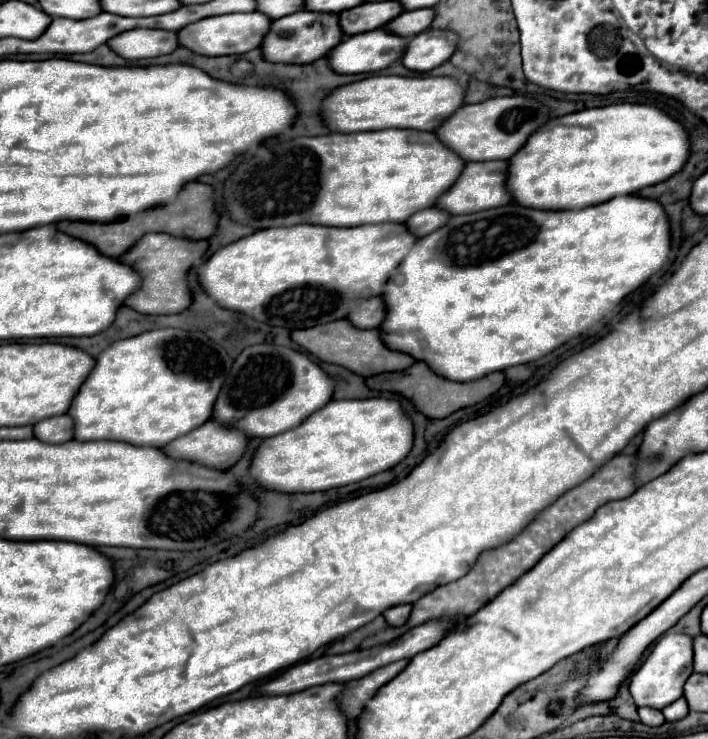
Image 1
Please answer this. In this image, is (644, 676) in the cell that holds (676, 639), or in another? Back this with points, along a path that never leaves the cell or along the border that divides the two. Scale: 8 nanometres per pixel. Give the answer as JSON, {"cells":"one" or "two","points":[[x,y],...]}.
{"cells":"one","points":[[654,661]]}

